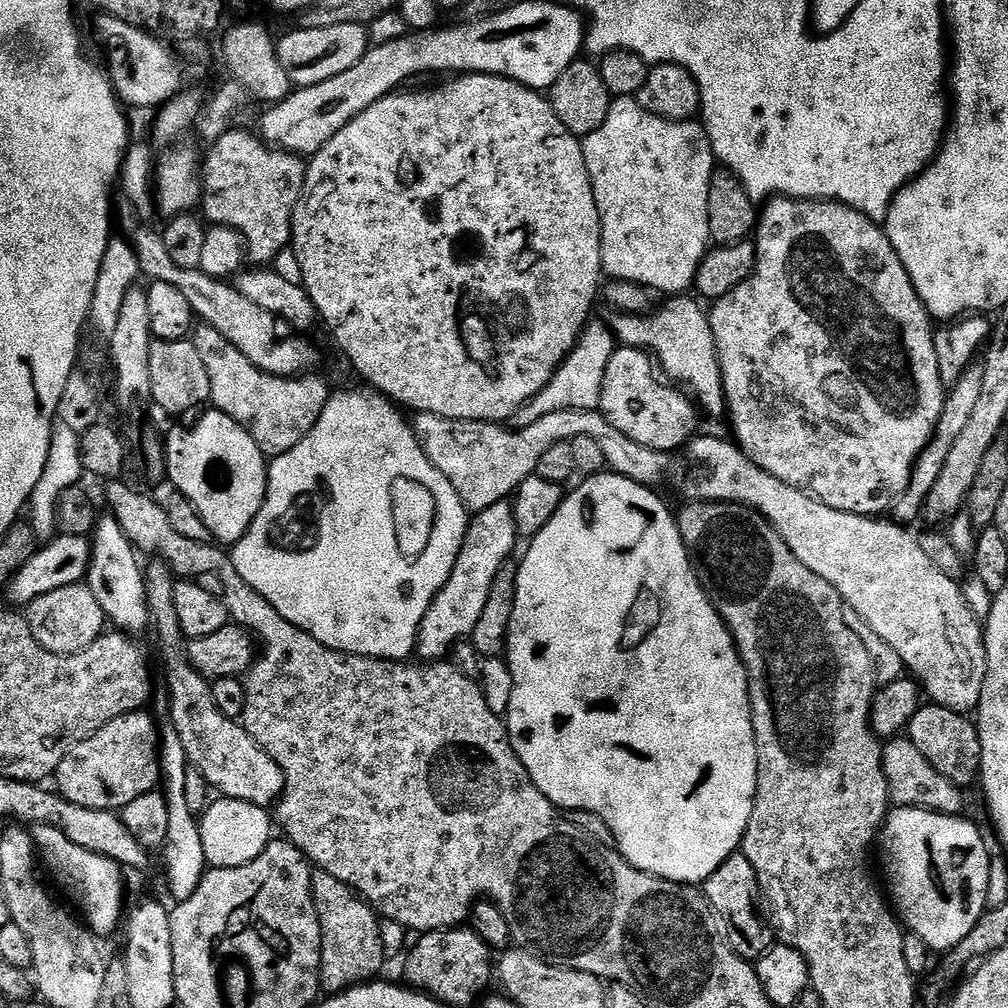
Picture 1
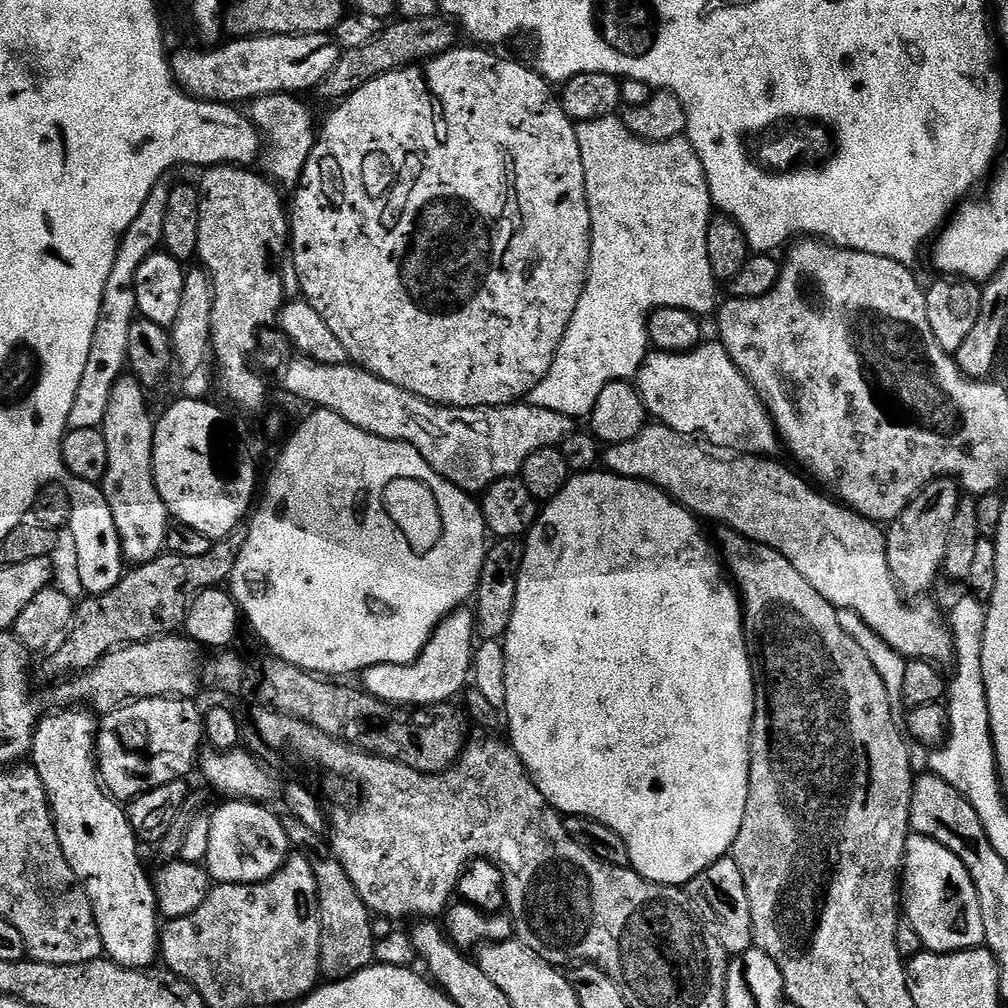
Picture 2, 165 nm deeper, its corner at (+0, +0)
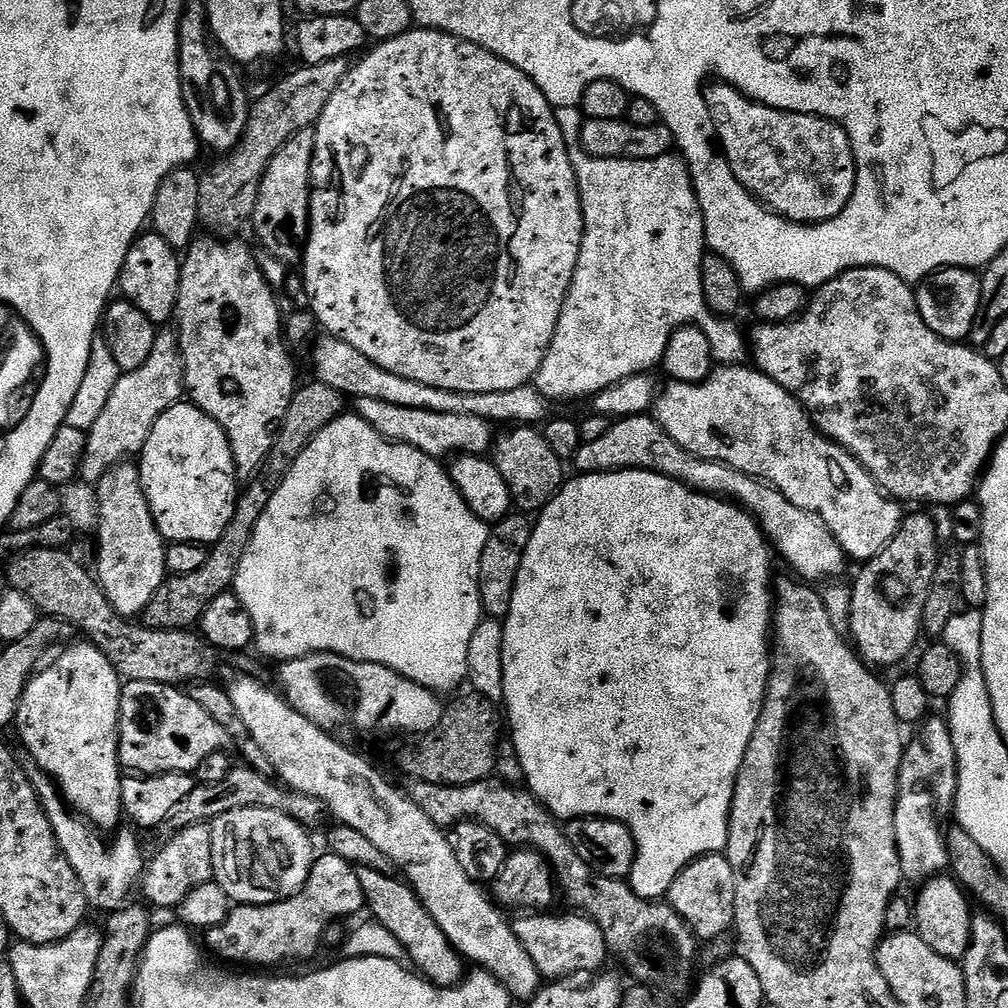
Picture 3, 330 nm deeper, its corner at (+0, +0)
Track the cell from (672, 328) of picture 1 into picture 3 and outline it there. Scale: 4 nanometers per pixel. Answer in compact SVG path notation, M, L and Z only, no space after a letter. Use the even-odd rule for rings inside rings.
M744 364L717 367L701 384L665 383L657 395L654 419L690 454L728 464L777 488L794 506L815 516L831 532L845 557L867 562L881 552L900 529L901 505L877 486L872 475L840 444L829 440L812 422L811 415L765 372Z

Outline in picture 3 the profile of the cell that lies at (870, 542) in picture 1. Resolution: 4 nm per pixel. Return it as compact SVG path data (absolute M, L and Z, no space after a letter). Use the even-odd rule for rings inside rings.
M651 415L617 419L606 430L606 434L602 434L602 438L594 438L594 442L589 444L581 443L574 467L580 474L621 470L657 472L696 492L707 492L739 504L760 523L760 529L768 537L769 545L778 553L779 559L781 556L797 572L795 575L801 581L816 582L812 580L836 576L846 563L840 543L815 516L794 506L777 488L755 476L748 476L728 464L703 460L682 450L682 446L678 446L678 442L674 442L674 438L670 438L670 434L666 434L666 430L662 430L662 426Z

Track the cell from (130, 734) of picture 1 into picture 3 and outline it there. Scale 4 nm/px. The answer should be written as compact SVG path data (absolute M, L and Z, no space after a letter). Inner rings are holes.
M127 681L120 690L120 766L121 769L127 770L132 774L143 774L146 776L160 776L164 772L186 772L195 773L198 766L202 766L202 762L206 762L206 758L210 758L210 754L227 749L230 744L228 732L222 726L218 726L218 722L214 722L214 718L210 718L210 714L206 714L206 710L202 710L202 706L198 706L198 702L194 702L194 698L187 691L181 690L179 687L170 684L155 684L154 682L134 682Z

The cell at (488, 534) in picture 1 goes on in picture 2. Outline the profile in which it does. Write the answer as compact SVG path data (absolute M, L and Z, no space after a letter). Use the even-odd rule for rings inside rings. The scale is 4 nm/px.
M468 606L457 608L445 616L444 621L432 631L422 654L413 664L379 664L365 668L362 673L363 691L397 706L446 704L455 701L469 687L472 657L476 655L477 643L475 611Z

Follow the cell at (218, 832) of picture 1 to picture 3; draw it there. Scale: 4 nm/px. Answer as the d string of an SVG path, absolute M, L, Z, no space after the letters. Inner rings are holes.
M261 808L230 810L230 814L222 814L217 820L211 821L210 827L212 829L212 875L215 883L220 884L222 890L226 890L229 900L235 902L237 905L273 904L274 902L282 902L291 896L297 896L302 890L302 886L306 882L306 878L312 869L314 851L312 852L312 844L308 841L309 833L298 822L294 822L284 812L279 812L279 810L262 810Z

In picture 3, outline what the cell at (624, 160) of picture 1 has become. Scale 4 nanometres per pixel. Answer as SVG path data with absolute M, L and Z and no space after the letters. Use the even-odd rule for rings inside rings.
M579 107L557 108L555 109L556 121L564 135L564 141L572 158L574 174L576 175L576 185L580 188L580 205L582 206L582 218L584 219L584 237L582 246L578 254L578 266L574 270L574 278L570 290L566 294L566 302L562 314L558 318L558 326L554 330L554 338L548 347L546 358L542 366L536 372L534 386L549 402L556 400L584 400L596 396L602 390L614 386L631 376L642 376L653 371L652 367L659 365L666 354L666 342L670 342L670 334L687 324L694 324L702 329L706 338L710 340L710 350L713 361L717 365L727 366L729 364L744 364L750 356L750 344L740 333L740 328L735 323L735 319L724 319L713 314L708 309L706 298L702 294L702 270L700 263L706 255L706 245L704 243L704 219L702 210L698 206L696 192L692 189L692 179L688 173L688 165L684 163L679 155L669 154L650 158L649 160L623 160L622 158L598 158L585 152L580 146L580 125L582 123L582 113Z

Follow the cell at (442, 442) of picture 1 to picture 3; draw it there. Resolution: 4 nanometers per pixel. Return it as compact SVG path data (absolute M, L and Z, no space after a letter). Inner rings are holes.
M376 398L356 400L354 406L356 406L356 408L354 408L355 415L361 416L371 428L378 430L378 434L382 434L387 440L391 440L397 444L409 444L411 448L422 450L428 456L437 458L445 458L444 456L452 458L457 454L480 456L481 454L487 453L494 444L493 425L486 423L482 418L474 418L466 414L438 414L434 410L426 410L425 408L393 406L388 402L378 402Z

